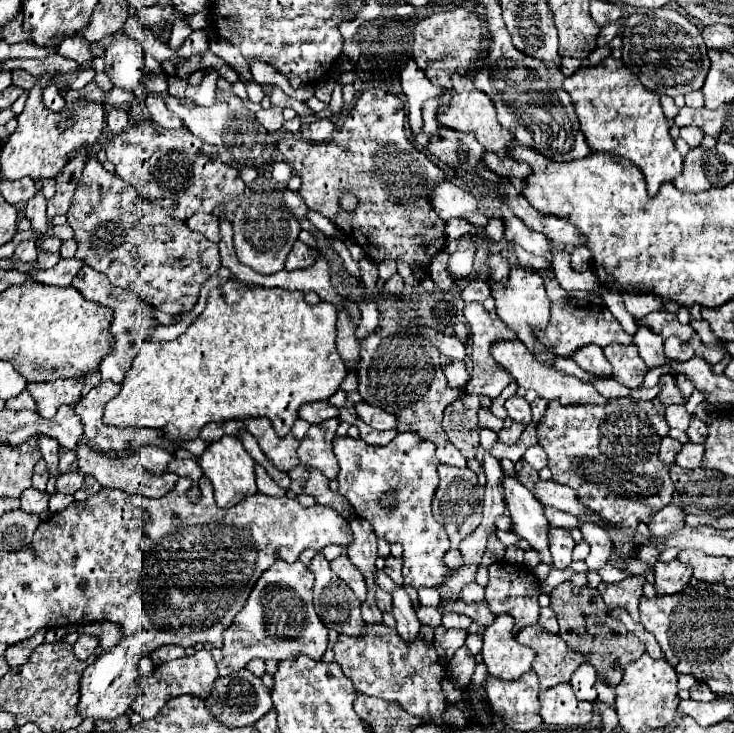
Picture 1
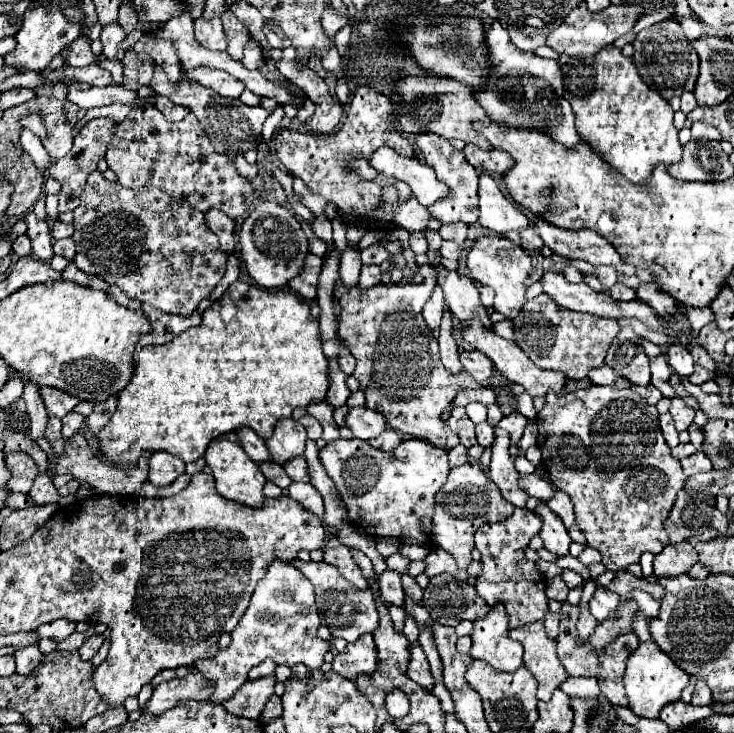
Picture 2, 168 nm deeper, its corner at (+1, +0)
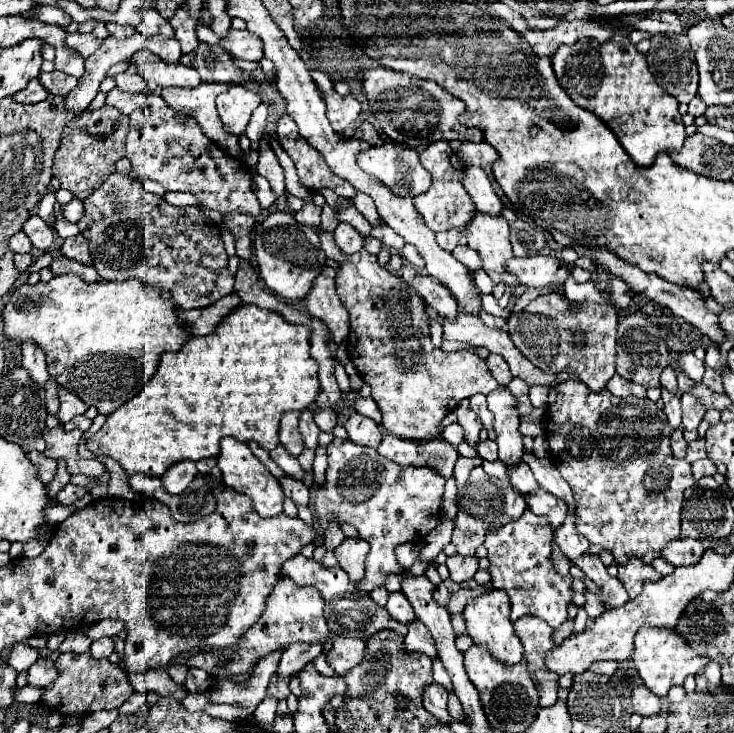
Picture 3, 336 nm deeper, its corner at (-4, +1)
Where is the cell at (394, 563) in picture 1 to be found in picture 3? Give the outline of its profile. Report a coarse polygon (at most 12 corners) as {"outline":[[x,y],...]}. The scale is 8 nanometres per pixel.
{"outline":[[402,592],[390,594],[386,610],[394,620],[410,624],[414,610]]}

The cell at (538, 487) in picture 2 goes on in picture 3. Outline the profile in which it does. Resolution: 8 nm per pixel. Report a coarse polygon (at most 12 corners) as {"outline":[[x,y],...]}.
{"outline":[[524,462],[508,468],[512,486],[520,494],[538,486]]}

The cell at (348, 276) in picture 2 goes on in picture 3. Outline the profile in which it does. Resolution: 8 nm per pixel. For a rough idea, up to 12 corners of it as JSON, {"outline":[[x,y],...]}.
{"outline":[[354,206],[336,208],[340,222],[368,236],[372,226]]}

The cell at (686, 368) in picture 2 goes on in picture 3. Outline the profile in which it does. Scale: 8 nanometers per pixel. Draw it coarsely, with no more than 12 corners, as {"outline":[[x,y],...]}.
{"outline":[[682,354],[680,370],[694,382],[704,376],[704,362]]}

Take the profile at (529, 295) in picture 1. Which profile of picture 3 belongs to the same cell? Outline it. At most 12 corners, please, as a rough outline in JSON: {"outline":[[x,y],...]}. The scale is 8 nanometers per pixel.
{"outline":[[476,210],[464,238],[494,282],[504,280],[502,264],[514,256],[508,222]]}

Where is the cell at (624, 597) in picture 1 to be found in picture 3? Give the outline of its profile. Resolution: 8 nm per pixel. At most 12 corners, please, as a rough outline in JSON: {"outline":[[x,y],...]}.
{"outline":[[640,560],[618,566],[618,580],[630,598],[642,592],[644,582],[662,576]]}

